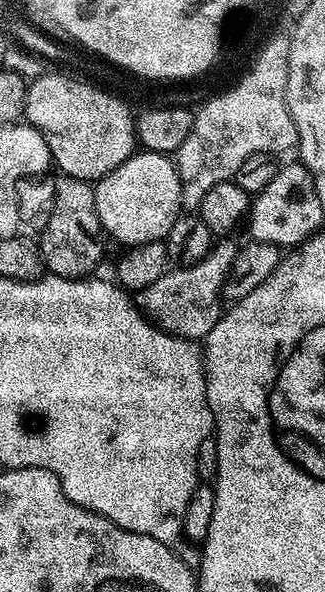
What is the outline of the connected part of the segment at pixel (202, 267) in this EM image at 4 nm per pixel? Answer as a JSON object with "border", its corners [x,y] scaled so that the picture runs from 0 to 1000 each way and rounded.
{"border":[[[658,414],[643,431],[585,449],[551,449],[511,456],[477,480],[431,492],[428,515],[462,544],[554,571],[628,574],[662,554],[686,529],[686,492],[692,468],[717,444],[720,417]]]}

